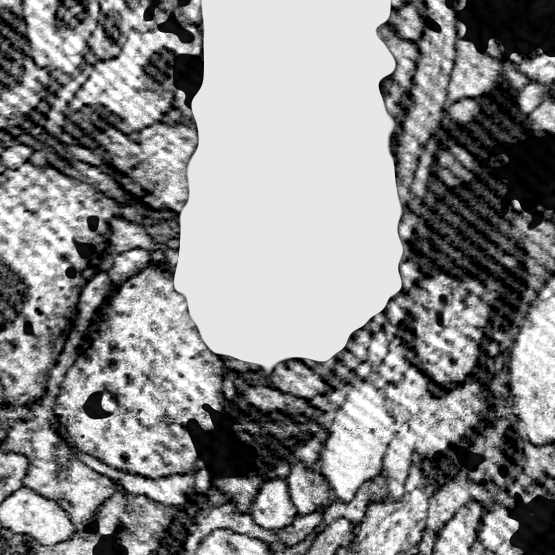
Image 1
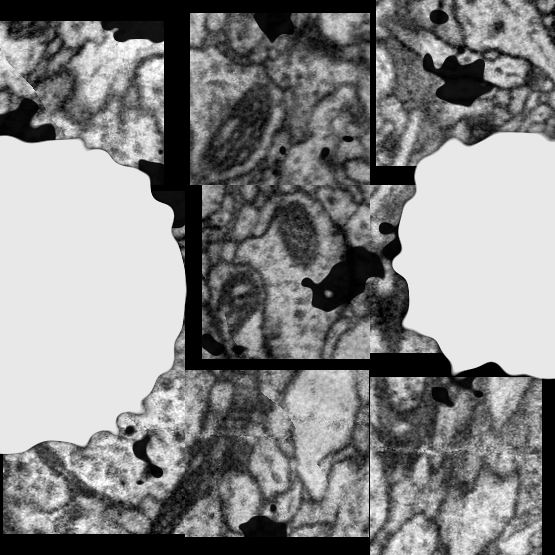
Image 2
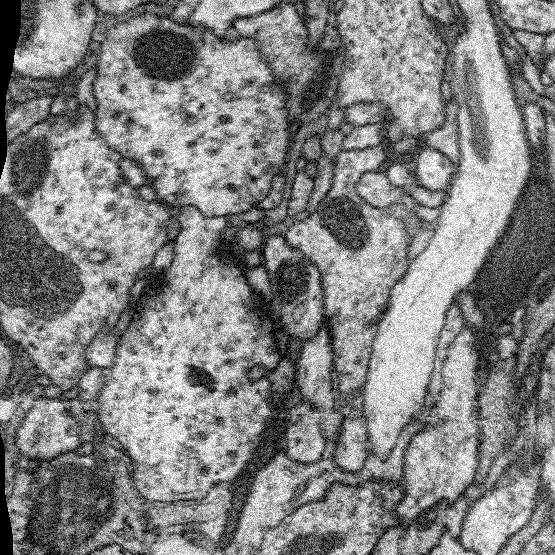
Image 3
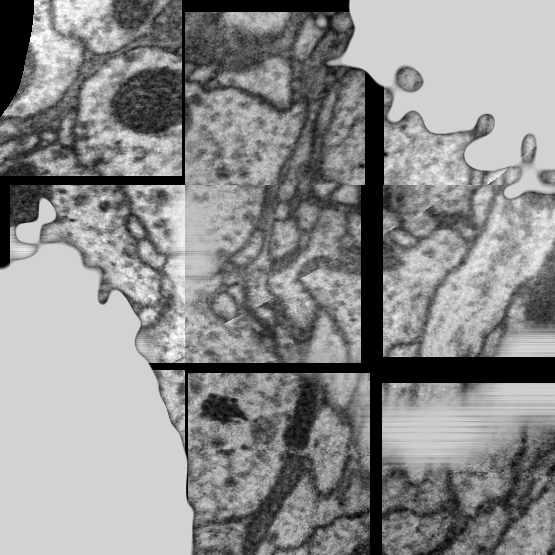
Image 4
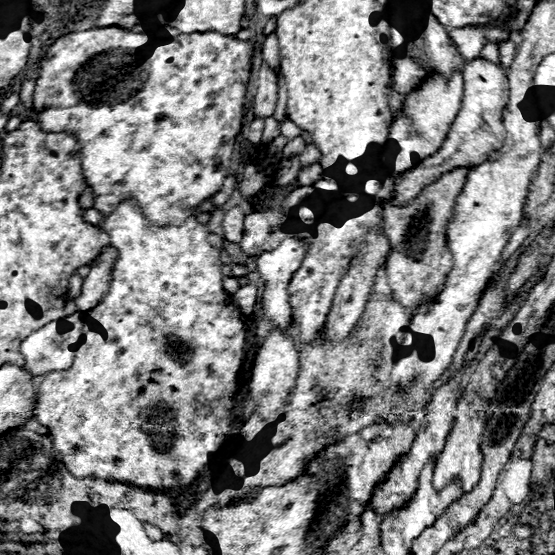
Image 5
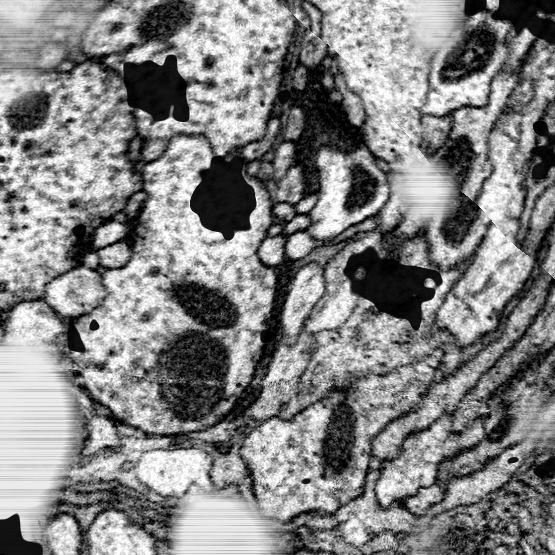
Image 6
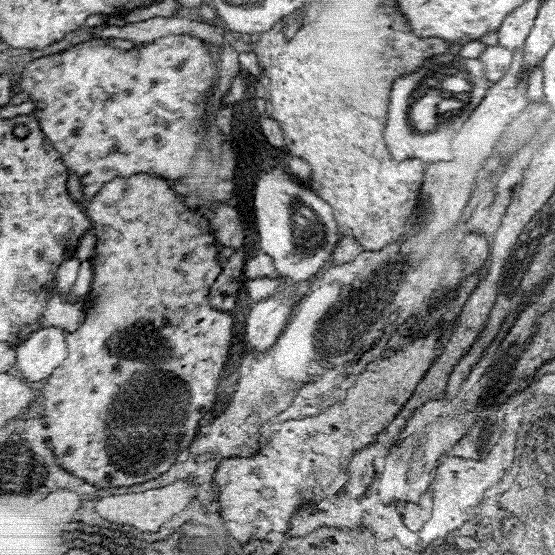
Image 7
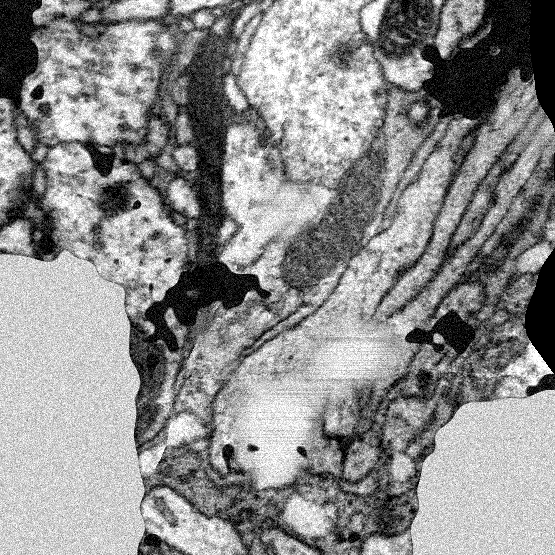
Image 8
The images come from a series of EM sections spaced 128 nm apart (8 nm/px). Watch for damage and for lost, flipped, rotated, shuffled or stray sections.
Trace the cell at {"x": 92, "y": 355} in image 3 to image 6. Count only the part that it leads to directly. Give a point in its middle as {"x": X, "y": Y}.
{"x": 78, "y": 293}

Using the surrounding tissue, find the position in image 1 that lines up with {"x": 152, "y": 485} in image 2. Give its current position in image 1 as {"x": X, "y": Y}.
{"x": 175, "y": 478}

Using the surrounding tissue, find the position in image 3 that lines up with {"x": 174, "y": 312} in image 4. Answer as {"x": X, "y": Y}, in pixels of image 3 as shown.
{"x": 175, "y": 261}

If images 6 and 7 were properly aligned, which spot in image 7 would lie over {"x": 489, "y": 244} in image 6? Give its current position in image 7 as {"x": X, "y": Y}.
{"x": 440, "y": 274}

